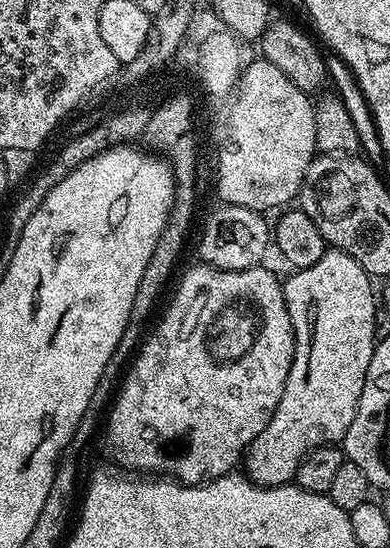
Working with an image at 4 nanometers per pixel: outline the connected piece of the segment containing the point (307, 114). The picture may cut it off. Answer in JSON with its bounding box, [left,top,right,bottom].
[219,57,317,213]

